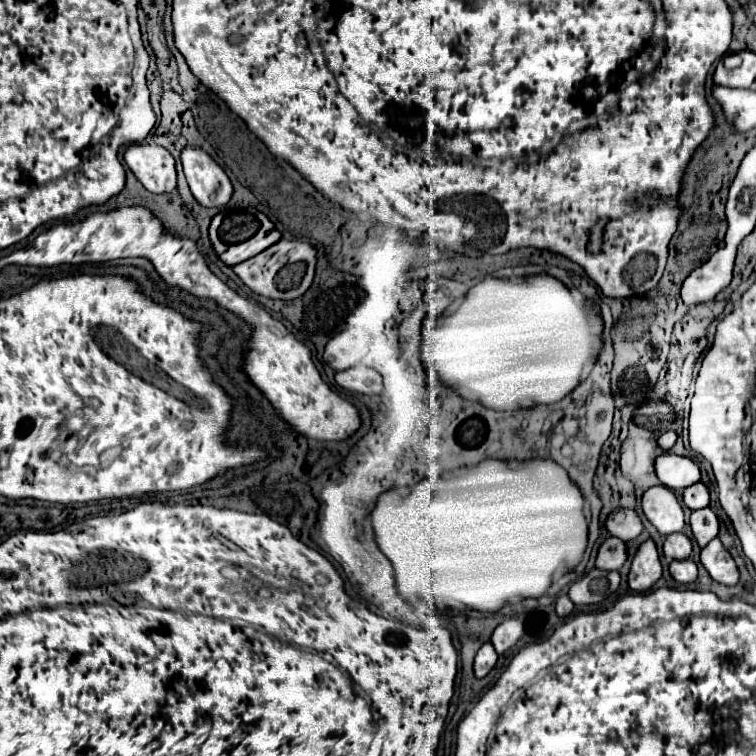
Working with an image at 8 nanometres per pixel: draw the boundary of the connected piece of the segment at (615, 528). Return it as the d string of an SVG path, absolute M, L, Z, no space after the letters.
M614 509L604 521L604 529L622 541L630 541L642 533L642 521L634 509Z

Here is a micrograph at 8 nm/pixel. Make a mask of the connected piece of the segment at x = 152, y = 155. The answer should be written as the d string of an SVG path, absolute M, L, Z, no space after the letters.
M130 145L124 153L126 165L150 193L176 191L174 157L160 145Z

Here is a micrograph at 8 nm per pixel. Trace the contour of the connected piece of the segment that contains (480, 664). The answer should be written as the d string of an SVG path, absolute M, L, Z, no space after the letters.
M484 643L484 645L480 647L480 651L476 653L476 659L474 659L474 675L476 675L478 679L484 677L484 675L494 667L496 659L498 659L498 655L496 655L492 643Z

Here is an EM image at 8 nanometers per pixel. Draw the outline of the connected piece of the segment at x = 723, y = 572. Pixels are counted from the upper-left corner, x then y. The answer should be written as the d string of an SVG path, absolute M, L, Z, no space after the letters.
M712 539L700 555L702 565L710 573L710 577L724 585L736 585L738 583L738 569L732 559L732 555L726 551L726 547L720 543L720 539Z

